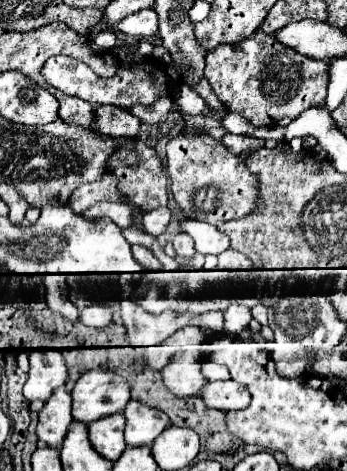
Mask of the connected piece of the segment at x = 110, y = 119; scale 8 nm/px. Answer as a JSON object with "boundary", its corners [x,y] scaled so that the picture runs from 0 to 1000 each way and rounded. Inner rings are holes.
{"boundary":[[[282,225],[277,234],[277,276],[323,293],[392,293],[403,280],[403,255],[369,234],[340,225]]]}

